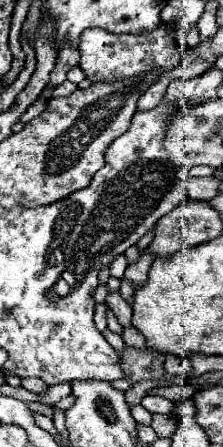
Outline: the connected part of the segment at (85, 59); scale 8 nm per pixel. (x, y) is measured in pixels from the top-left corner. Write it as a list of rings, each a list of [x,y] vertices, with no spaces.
[[[162,22],[160,30],[152,34],[110,34],[106,30],[86,30],[80,38],[80,68],[92,82],[118,80],[126,76],[140,76],[154,68],[172,70],[188,50],[184,42],[184,26],[178,22]]]

